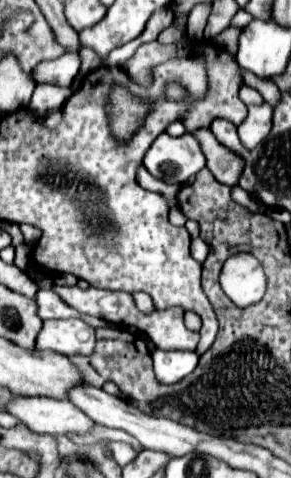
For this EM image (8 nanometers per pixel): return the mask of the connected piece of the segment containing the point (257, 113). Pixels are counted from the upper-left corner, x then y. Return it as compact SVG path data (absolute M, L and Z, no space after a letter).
M269 102L251 104L247 118L239 126L239 138L247 148L257 146L269 132L273 124L273 108Z

